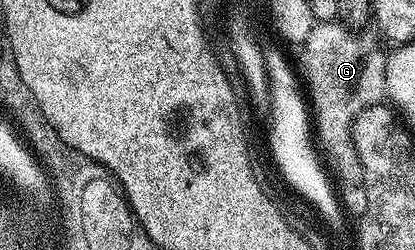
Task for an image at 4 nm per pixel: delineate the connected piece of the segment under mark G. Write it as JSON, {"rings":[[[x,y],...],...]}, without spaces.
{"rings":[[[338,20],[316,22],[301,44],[300,50],[303,51],[299,54],[299,64],[297,62],[301,82],[309,99],[309,114],[313,119],[313,134],[318,149],[337,183],[339,201],[344,211],[351,216],[363,215],[367,207],[365,176],[361,168],[361,156],[357,156],[357,148],[353,144],[351,125],[365,107],[382,103],[387,92],[387,54],[366,46],[359,38]]]}

